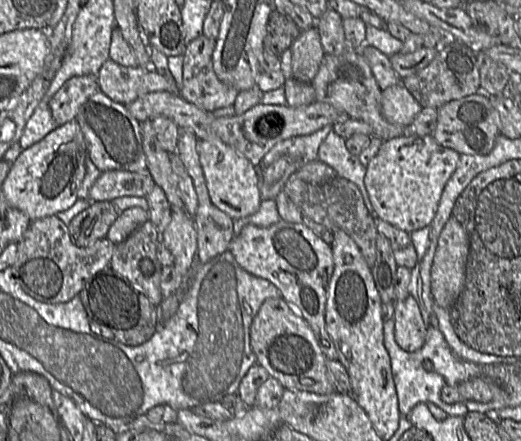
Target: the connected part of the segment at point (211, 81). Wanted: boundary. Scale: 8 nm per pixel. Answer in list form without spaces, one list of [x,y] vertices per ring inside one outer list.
[[[201,34],[187,45],[182,56],[182,86],[178,95],[185,101],[207,112],[214,112],[215,110],[232,106],[239,94],[238,90],[221,82],[213,70],[212,54],[215,45],[216,40],[209,39]]]

